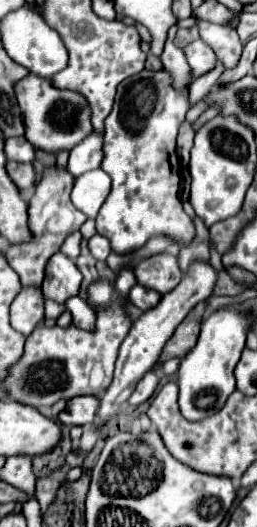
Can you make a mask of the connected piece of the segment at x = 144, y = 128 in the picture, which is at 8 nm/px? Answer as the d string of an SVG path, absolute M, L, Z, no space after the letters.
M147 71L125 79L117 87L117 97L113 111L105 119L105 135L103 135L103 161L101 169L111 177L111 193L105 199L99 215L97 215L97 233L105 235L111 241L111 249L117 255L131 255L139 251L151 237L165 235L173 239L179 247L189 245L195 239L193 219L183 211L179 199L179 183L181 183L181 163L177 157L177 129L189 111L187 95L179 93L171 87L171 79L167 71Z

